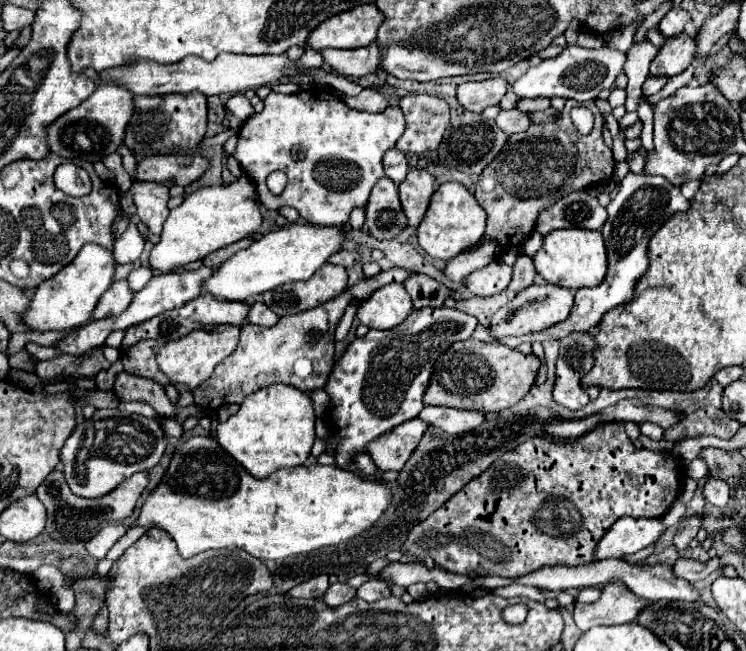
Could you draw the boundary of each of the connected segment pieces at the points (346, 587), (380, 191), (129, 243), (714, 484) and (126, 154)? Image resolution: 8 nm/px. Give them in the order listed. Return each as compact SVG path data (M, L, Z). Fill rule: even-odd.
M332 584L330 588L328 588L328 592L324 594L324 602L326 604L330 604L332 608L336 608L336 606L342 606L342 604L346 604L348 600L352 600L352 598L356 598L356 588L352 588L350 584Z
M382 178L372 188L368 206L366 206L366 228L378 240L396 238L404 230L404 214L398 200L398 186Z
M130 216L126 232L114 244L114 252L116 252L116 258L120 264L138 260L144 250L144 238L138 232L138 222L140 222L138 216Z
M712 478L704 486L704 496L710 504L724 508L728 504L728 498L730 498L730 488L728 488L728 484L724 484L724 480Z
M122 144L116 152L122 156L122 164L124 164L124 168L128 170L128 174L134 178L134 168L136 168L136 158L134 158L134 154L132 154L124 144Z

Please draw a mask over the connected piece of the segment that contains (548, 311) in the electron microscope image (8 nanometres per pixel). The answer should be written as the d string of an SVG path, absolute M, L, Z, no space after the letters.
M542 284L542 286L528 286L526 290L522 290L520 294L516 294L506 306L502 306L490 320L490 338L494 342L508 338L508 336L524 336L524 334L532 334L532 332L542 332L562 320L568 318L570 310L572 310L572 300L574 294L568 288L560 288L560 286L552 286L552 284Z

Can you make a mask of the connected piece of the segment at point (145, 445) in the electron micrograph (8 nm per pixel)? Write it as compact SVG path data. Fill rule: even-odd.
M98 410L90 420L84 420L76 426L72 436L66 440L66 444L60 450L60 460L64 466L64 476L70 486L70 490L76 496L82 498L100 498L108 492L112 492L122 480L130 478L136 472L148 472L152 470L166 448L166 434L162 432L160 424L152 418L140 416L140 414L130 414L124 410Z

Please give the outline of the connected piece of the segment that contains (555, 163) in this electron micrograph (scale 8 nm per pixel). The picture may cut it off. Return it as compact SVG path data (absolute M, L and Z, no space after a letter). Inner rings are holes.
M594 100L588 102L588 108L594 112L594 130L588 136L574 134L576 130L570 122L568 104L558 120L530 124L526 132L510 134L502 152L482 170L476 182L474 196L488 214L484 238L496 238L502 246L522 244L522 240L534 230L536 218L542 210L550 208L570 192L584 190L590 184L606 182L610 178L610 152L600 142L600 112ZM558 134L564 134L566 142L560 142Z

